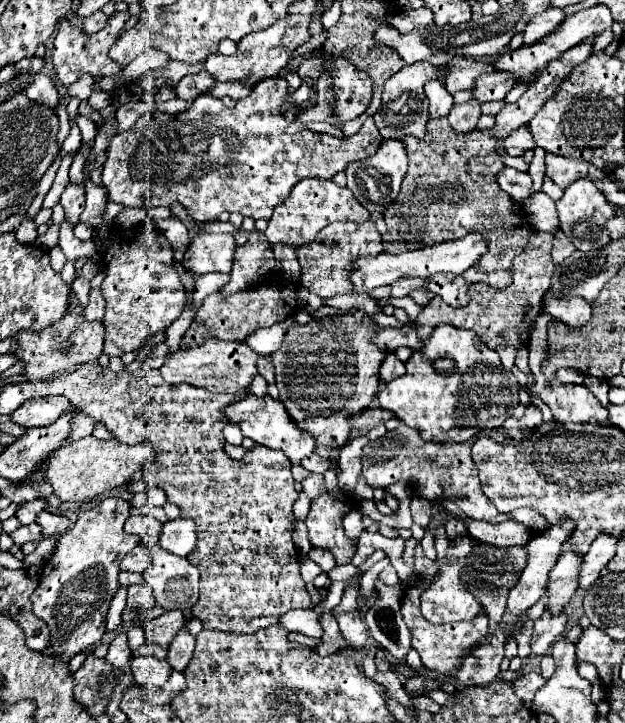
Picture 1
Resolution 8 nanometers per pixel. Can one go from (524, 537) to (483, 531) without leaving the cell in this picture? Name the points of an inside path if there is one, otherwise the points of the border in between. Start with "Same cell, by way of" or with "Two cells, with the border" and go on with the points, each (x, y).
Same cell, by way of (504, 531)

